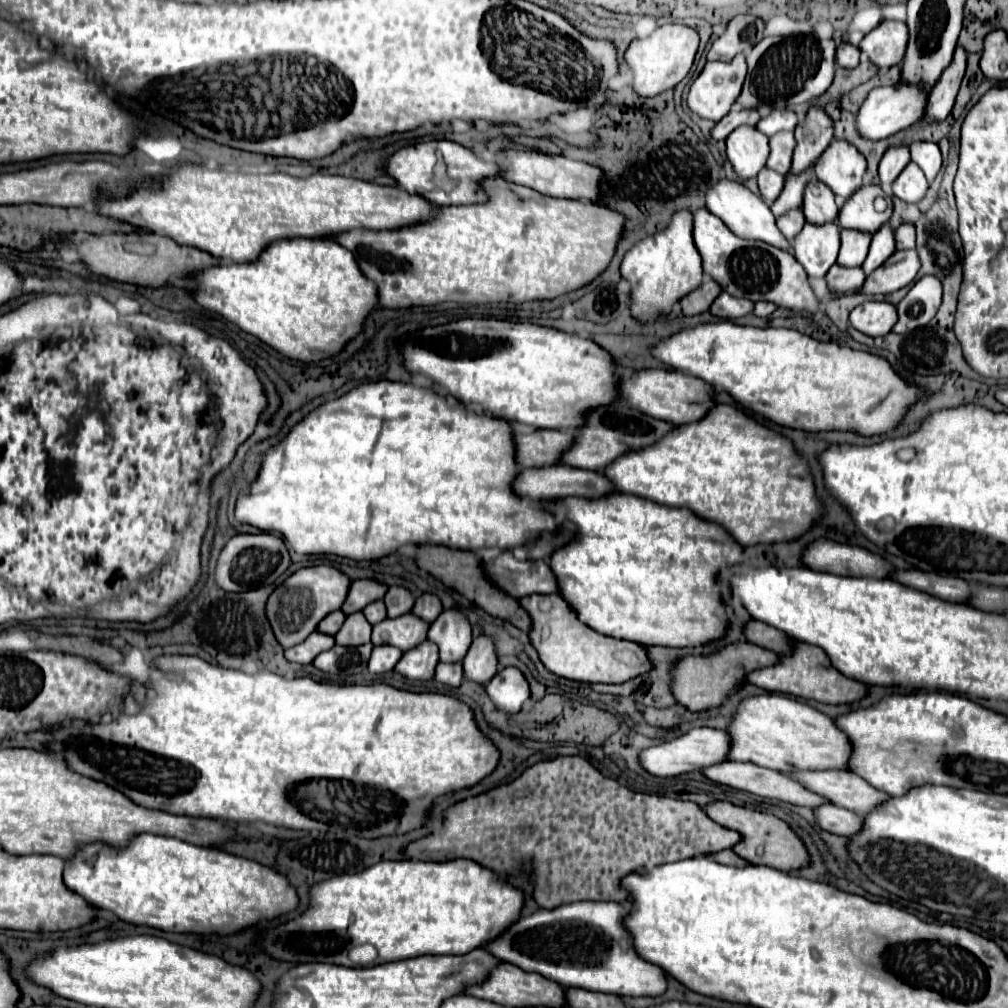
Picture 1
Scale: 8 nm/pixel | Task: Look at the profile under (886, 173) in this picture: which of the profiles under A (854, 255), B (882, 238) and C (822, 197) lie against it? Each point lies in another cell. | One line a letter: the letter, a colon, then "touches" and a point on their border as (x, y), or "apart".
A: apart
B: apart
C: apart

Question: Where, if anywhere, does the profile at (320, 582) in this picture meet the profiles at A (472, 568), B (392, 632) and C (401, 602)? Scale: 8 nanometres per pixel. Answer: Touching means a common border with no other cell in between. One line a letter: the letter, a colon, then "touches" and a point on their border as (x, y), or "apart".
A: apart
B: apart
C: apart

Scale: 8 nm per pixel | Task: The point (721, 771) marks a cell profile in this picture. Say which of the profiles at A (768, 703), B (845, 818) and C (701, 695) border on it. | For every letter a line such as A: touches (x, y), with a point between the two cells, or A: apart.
A: touches (758, 765)
B: touches (821, 805)
C: apart

